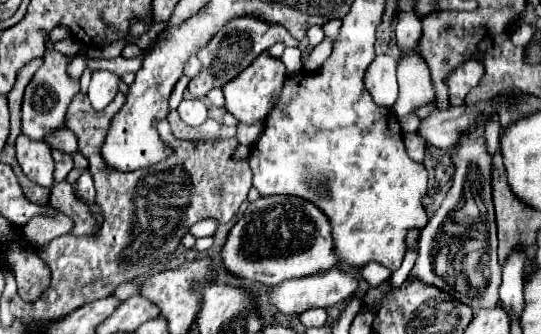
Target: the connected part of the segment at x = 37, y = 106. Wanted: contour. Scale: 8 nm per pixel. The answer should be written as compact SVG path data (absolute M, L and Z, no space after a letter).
M56 50L44 52L44 66L32 76L32 80L24 92L24 104L22 104L22 134L24 136L42 142L50 132L66 128L64 126L66 110L68 110L72 98L80 92L78 82L74 82L66 76L66 64L68 64L68 56L64 56Z

